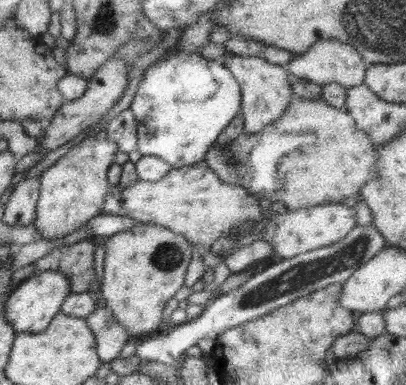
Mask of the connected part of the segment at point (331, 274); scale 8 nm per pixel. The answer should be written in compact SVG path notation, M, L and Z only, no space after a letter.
M373 223L358 226L343 240L322 249L296 255L294 258L282 259L255 272L244 284L234 288L224 295L218 295L208 303L201 316L182 323L171 330L166 329L155 334L150 340L136 343L136 356L142 360L158 361L172 364L182 355L196 350L196 344L202 338L216 339L230 327L261 318L268 312L273 312L288 305L298 298L326 288L333 284L343 284L354 274L354 271L368 262L374 255L383 250L388 243L378 233Z

